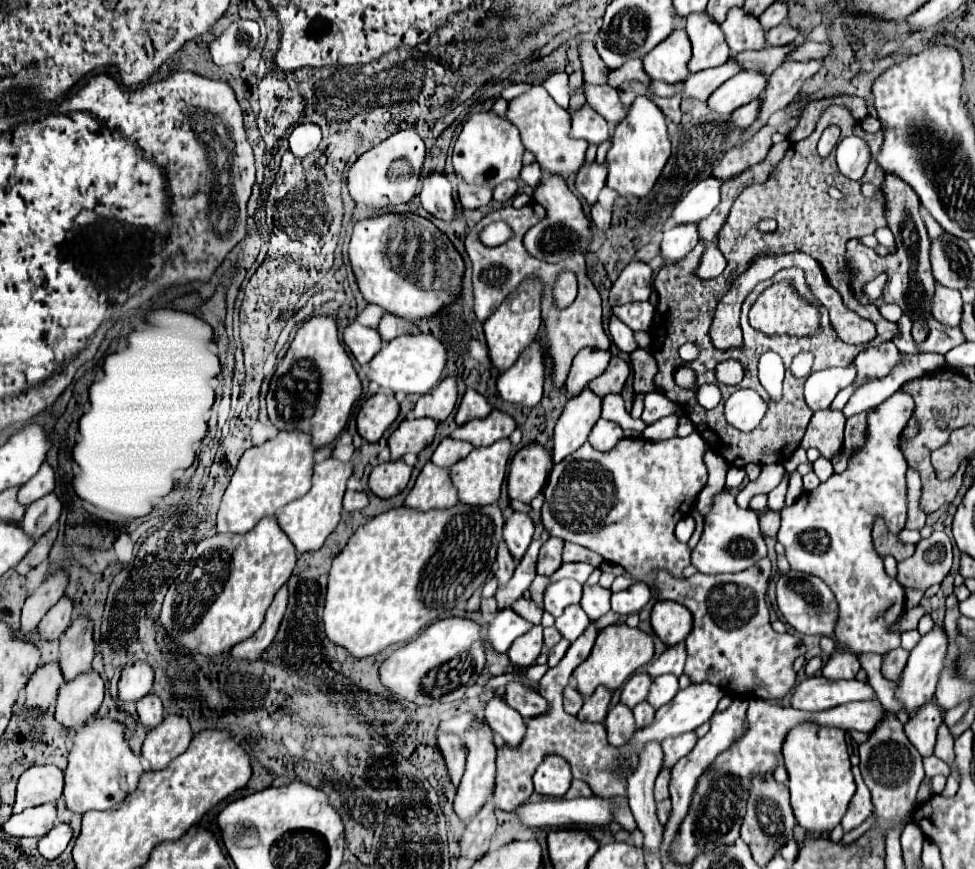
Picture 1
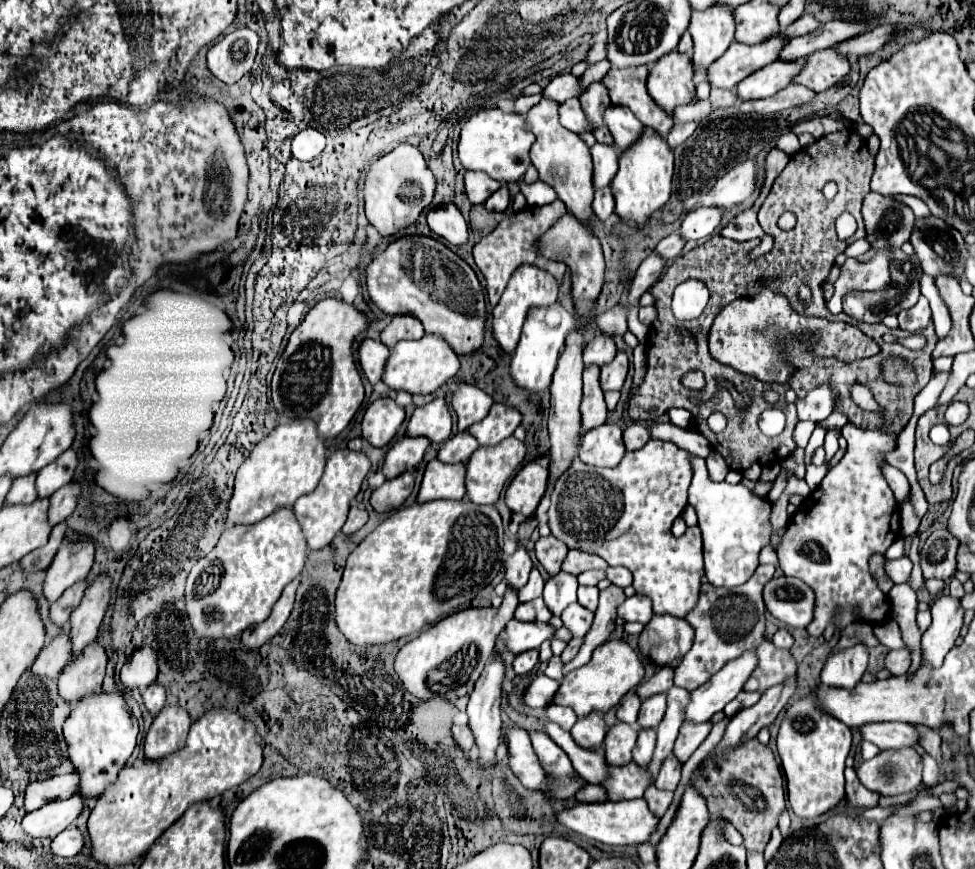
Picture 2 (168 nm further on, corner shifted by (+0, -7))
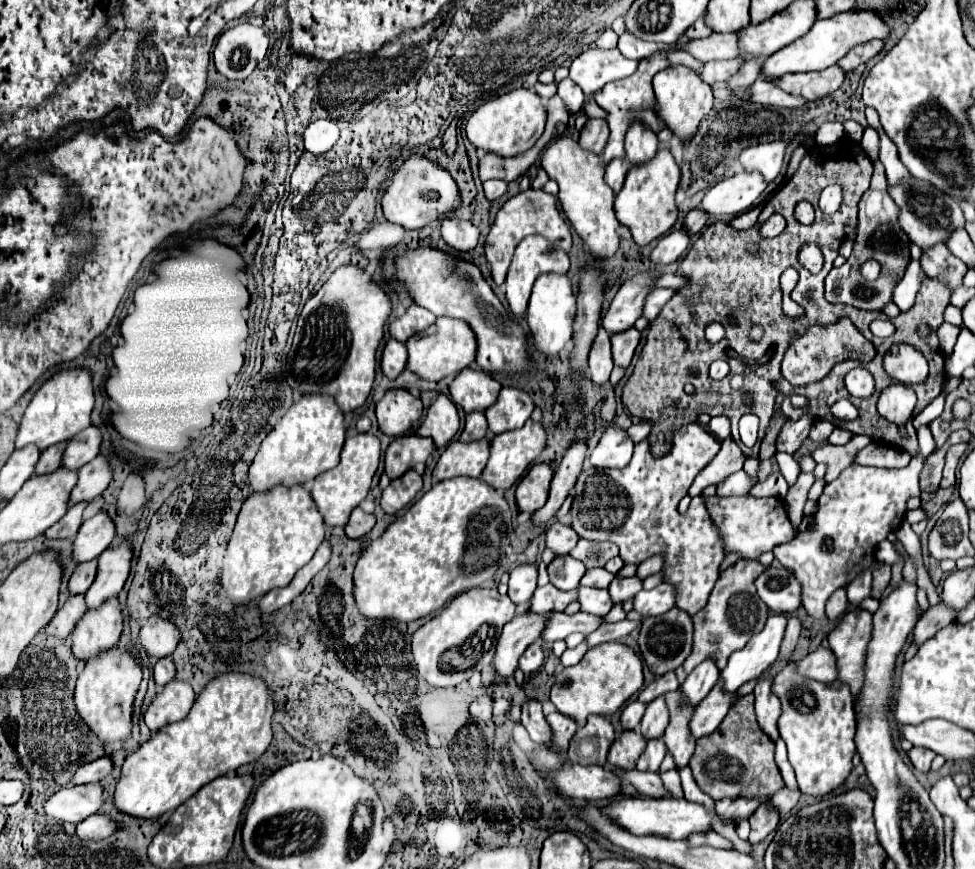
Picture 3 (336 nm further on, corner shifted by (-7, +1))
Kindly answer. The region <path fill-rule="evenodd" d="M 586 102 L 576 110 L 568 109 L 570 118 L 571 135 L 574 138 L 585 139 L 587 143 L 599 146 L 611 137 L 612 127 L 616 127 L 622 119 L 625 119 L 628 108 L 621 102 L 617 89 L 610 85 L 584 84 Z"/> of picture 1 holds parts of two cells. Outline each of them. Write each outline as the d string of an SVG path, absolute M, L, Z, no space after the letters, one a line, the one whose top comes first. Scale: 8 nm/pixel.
M584 84L586 102L592 105L611 127L616 127L622 119L625 119L628 108L621 102L617 89L610 85L589 85Z
M585 102L576 110L568 109L571 135L585 139L587 143L599 146L611 137L612 127L597 110Z

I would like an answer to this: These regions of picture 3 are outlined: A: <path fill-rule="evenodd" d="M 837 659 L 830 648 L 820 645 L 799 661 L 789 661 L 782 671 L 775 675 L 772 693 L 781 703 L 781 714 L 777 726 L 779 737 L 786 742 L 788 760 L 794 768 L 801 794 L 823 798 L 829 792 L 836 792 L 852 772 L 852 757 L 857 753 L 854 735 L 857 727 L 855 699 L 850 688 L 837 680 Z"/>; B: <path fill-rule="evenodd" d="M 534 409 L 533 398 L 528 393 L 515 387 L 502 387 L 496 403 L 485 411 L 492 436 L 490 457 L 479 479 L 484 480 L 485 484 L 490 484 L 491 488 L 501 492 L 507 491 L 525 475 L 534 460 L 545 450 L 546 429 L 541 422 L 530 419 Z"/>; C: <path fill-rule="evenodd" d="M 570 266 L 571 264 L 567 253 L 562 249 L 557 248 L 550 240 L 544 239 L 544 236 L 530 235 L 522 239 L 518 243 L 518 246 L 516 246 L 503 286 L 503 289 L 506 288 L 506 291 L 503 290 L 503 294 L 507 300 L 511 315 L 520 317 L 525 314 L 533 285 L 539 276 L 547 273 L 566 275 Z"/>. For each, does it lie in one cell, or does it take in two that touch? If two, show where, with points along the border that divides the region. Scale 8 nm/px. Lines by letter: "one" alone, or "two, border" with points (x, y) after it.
A: two, border (797, 661), (796, 670), (806, 677), (825, 682), (836, 679)
B: two, border (529, 419), (520, 427), (502, 431), (492, 436)
C: one

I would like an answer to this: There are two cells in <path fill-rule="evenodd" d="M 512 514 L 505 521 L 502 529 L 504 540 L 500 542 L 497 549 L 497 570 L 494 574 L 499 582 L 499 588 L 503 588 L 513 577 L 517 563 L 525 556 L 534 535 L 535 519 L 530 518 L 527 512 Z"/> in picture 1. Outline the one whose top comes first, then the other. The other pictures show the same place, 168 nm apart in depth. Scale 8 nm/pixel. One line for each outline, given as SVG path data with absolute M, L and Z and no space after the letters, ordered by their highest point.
M514 512L502 529L503 542L516 563L525 556L534 535L534 521L526 512Z
M503 541L500 542L497 549L496 563L497 570L494 574L499 582L499 588L503 588L505 584L508 584L511 577L513 577L514 571L517 568L517 563L513 560L511 553L509 553L507 544Z

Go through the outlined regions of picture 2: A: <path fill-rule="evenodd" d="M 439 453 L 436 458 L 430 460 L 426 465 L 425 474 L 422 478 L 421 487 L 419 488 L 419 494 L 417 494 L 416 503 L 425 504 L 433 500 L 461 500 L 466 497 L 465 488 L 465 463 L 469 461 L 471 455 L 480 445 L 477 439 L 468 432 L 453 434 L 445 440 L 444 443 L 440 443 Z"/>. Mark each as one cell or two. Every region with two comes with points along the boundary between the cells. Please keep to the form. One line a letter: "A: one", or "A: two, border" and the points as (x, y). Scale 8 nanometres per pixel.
A: two, border (436, 459), (443, 462), (462, 462), (464, 464)

